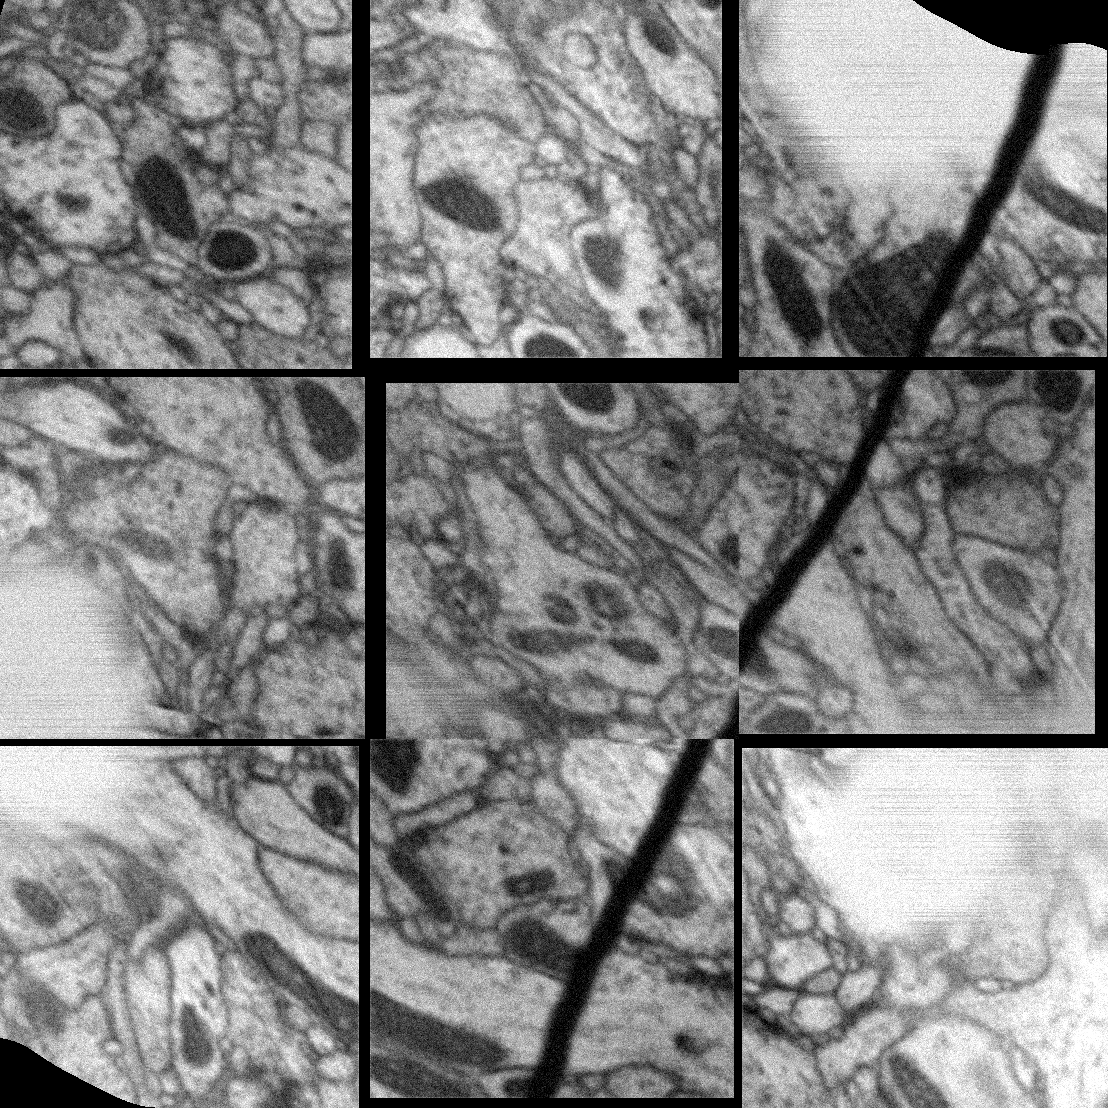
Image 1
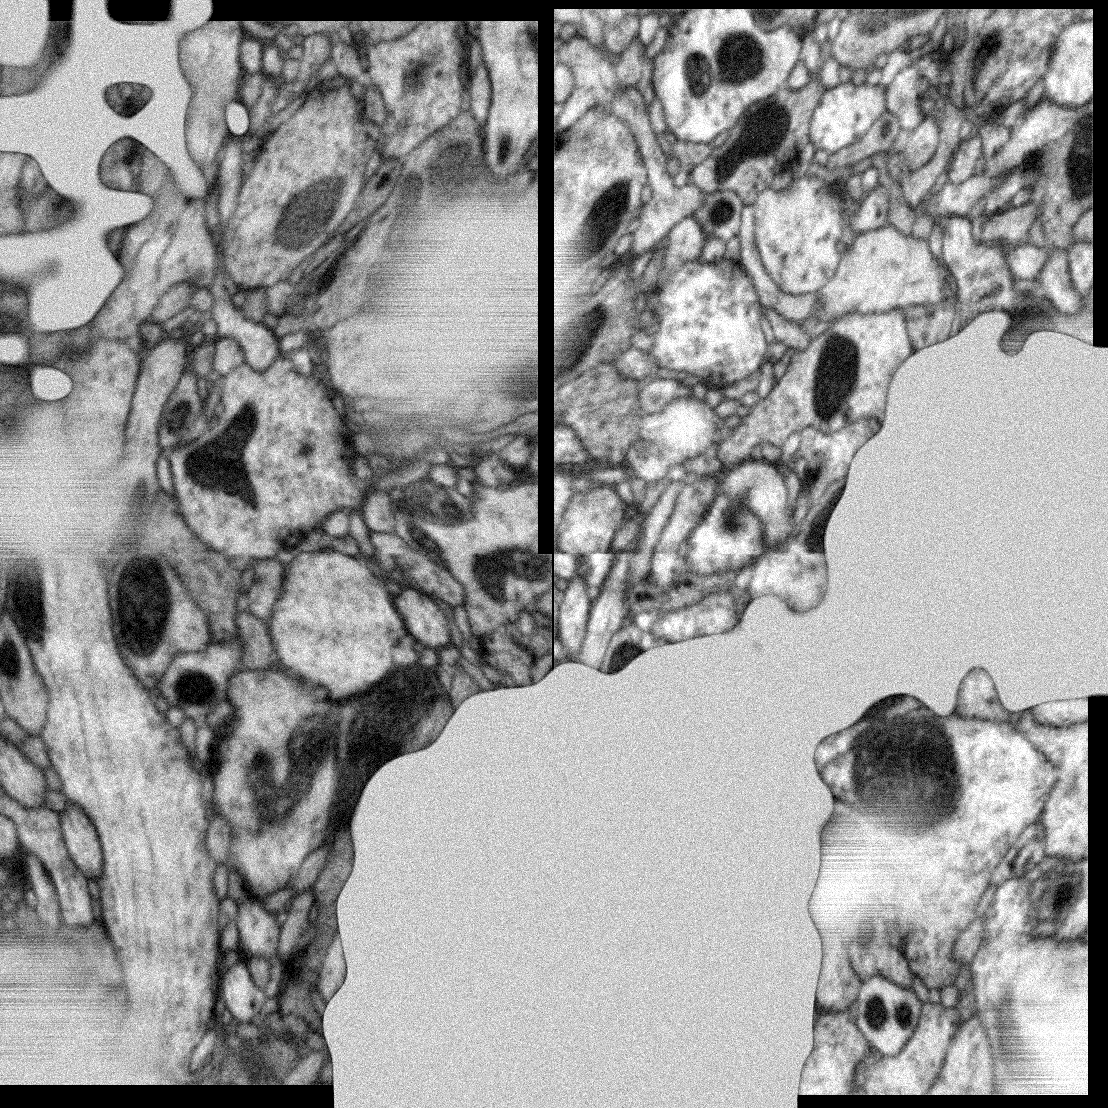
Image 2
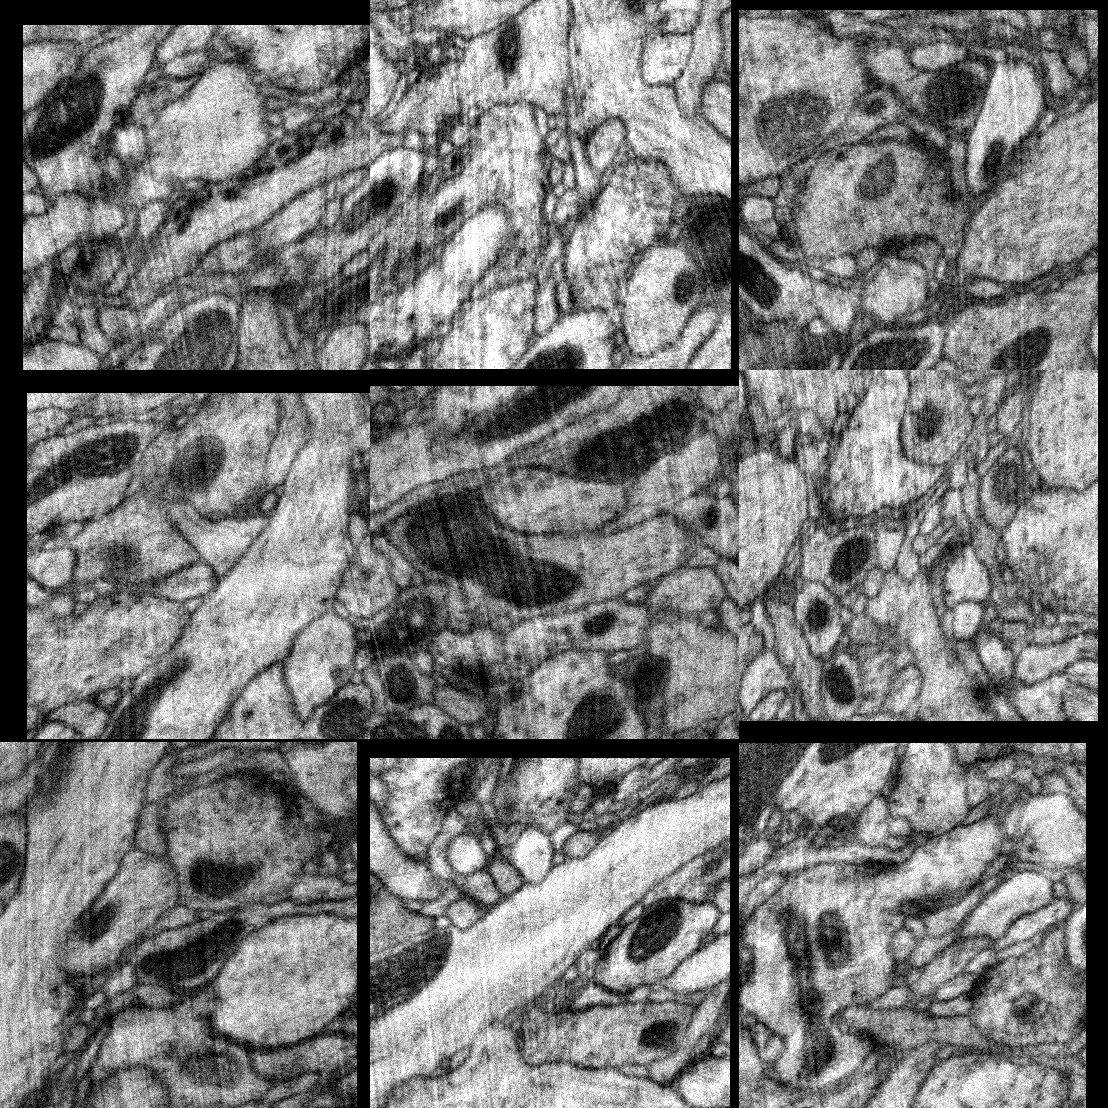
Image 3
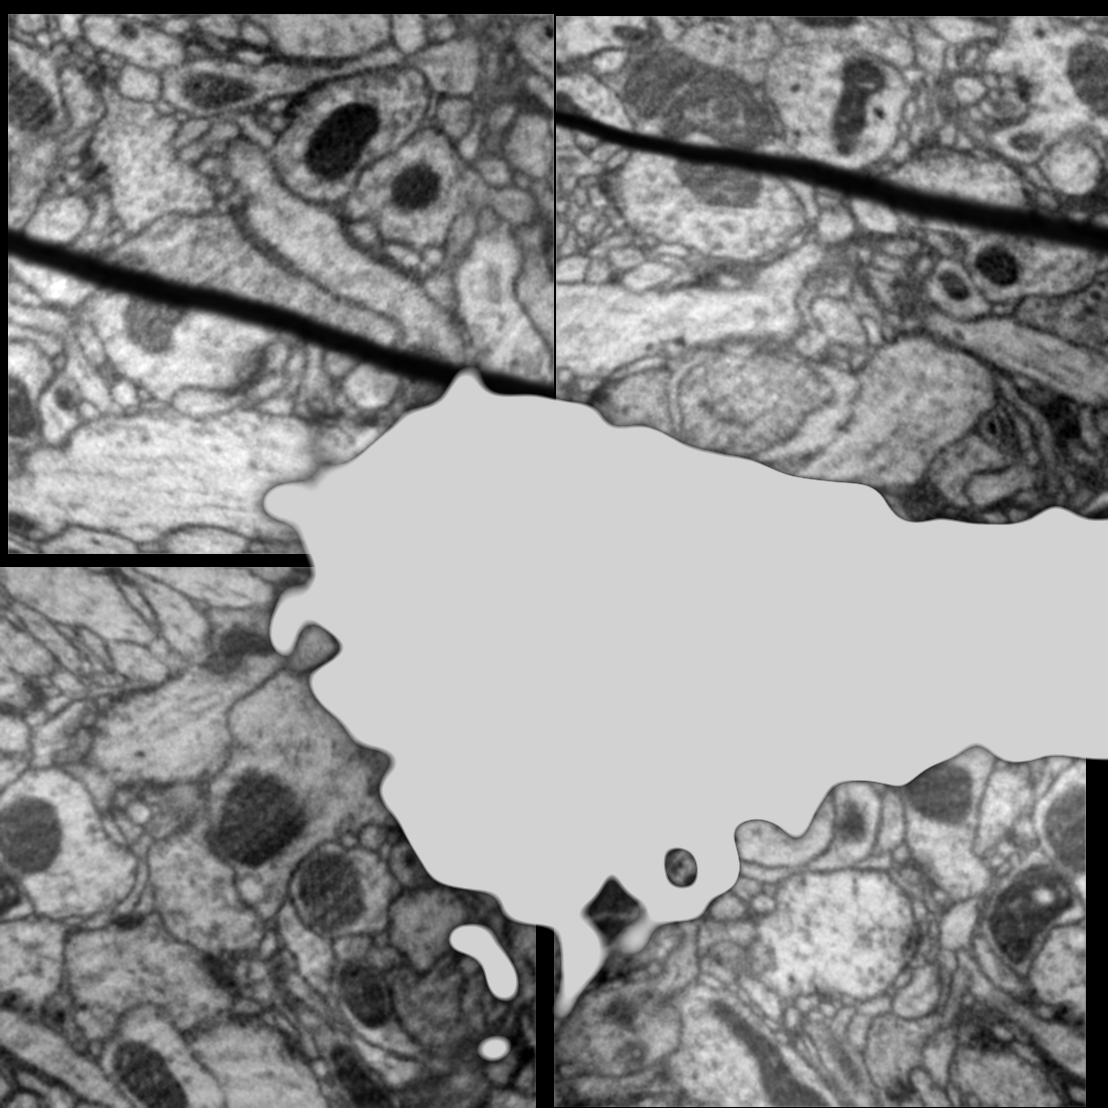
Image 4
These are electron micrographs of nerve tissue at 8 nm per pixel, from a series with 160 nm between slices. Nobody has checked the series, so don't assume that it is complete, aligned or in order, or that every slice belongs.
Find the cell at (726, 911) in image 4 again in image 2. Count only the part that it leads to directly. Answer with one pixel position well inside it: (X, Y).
(594, 85)

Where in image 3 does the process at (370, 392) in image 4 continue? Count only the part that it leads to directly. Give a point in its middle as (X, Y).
(465, 854)

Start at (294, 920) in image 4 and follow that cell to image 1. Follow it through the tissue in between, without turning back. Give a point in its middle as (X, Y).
(881, 467)

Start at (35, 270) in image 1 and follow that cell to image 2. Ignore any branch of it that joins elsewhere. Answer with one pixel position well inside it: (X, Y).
(615, 42)

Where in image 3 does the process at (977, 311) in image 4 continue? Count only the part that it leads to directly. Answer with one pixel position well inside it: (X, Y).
(352, 721)

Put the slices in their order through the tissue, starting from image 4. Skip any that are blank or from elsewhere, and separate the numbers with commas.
4, 2, 1, 3

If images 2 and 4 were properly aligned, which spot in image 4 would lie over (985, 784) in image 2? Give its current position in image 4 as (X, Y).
(289, 727)

